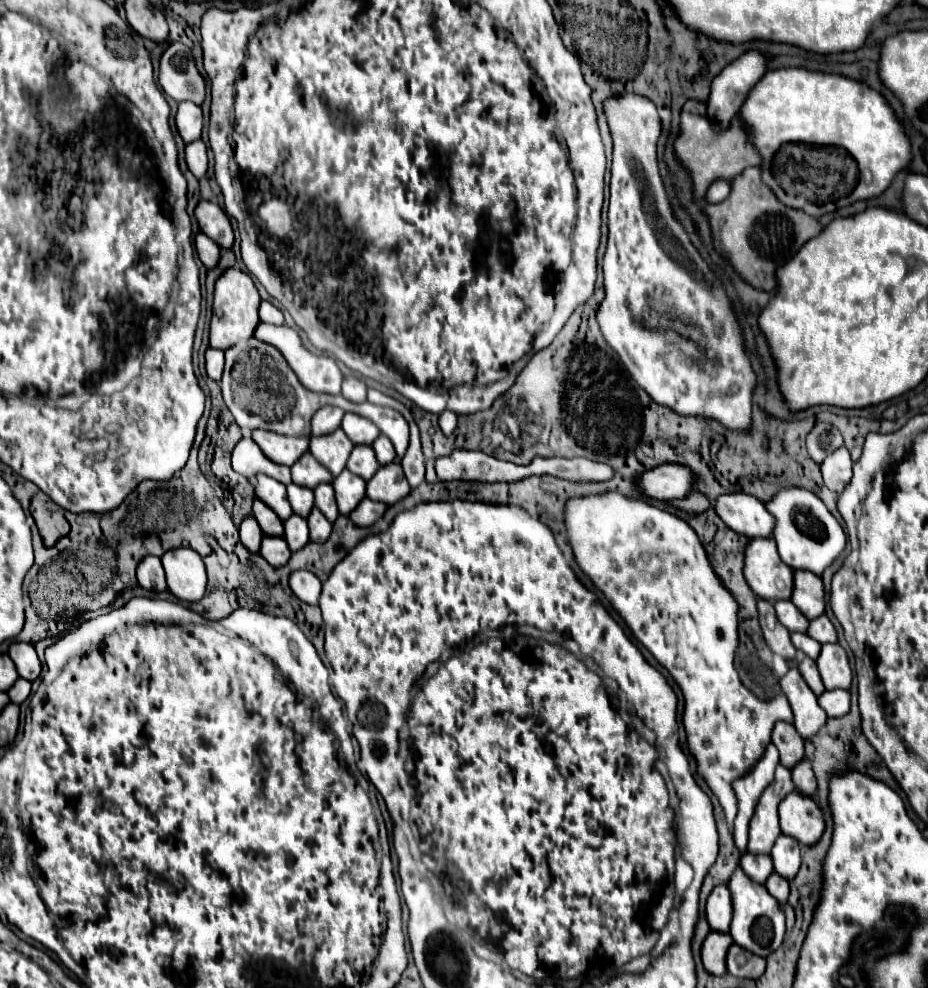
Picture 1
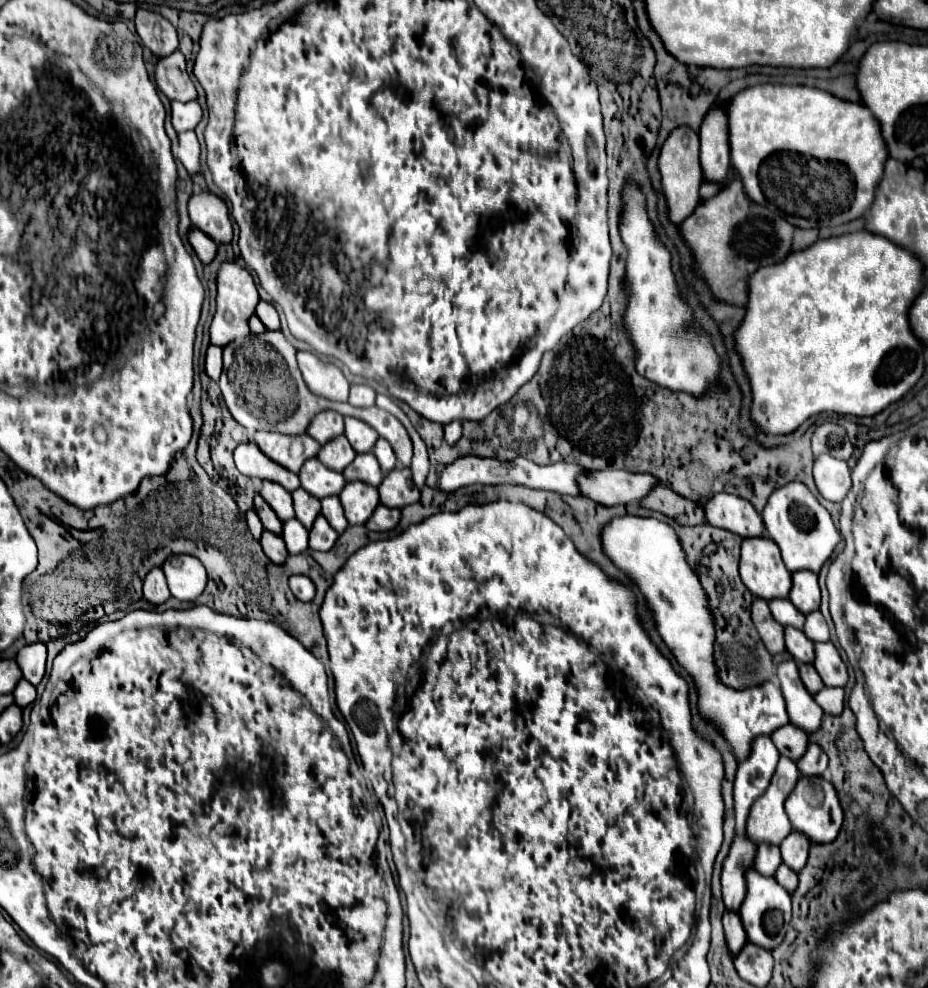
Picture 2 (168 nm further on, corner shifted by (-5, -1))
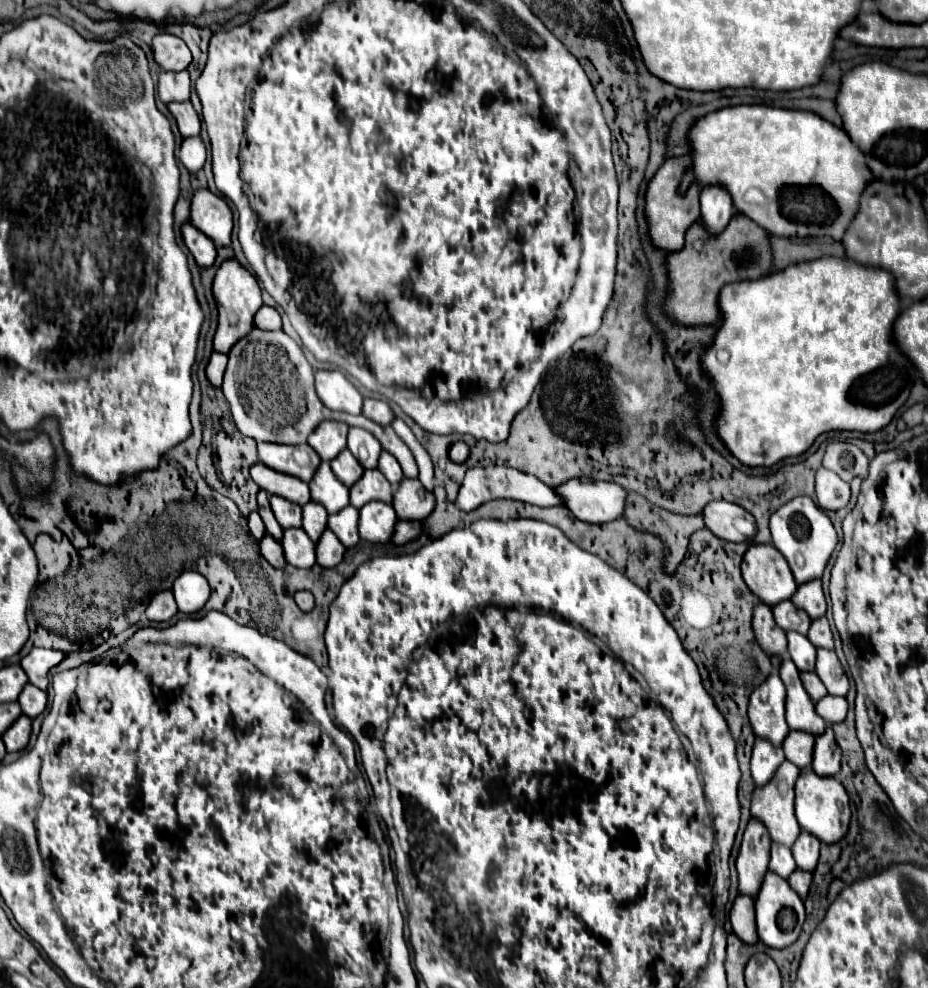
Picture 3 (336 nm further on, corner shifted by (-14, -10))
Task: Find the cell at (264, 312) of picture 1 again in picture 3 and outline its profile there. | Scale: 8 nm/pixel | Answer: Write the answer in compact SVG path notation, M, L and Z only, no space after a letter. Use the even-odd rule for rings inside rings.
M262 306L256 316L254 316L254 324L262 330L282 330L282 320L280 314L270 308L270 306Z

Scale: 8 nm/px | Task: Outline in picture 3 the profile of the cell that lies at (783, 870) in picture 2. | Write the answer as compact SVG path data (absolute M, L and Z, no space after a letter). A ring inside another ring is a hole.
M794 870L788 878L788 884L798 892L798 896L806 896L808 890L810 890L810 884L812 884L812 874L810 872L804 872L804 870Z

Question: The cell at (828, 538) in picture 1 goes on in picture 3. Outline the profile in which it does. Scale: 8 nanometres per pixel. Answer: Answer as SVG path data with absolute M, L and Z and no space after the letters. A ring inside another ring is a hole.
M796 496L784 506L780 506L770 516L770 532L772 532L772 544L788 560L790 570L798 584L822 578L828 560L838 546L838 534L832 520L824 514L824 510L816 506L816 502L810 496Z

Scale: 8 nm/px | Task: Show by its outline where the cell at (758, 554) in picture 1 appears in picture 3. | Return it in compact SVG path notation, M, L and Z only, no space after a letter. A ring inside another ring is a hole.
M752 544L746 550L742 576L748 588L768 606L790 600L798 588L786 558L772 544Z

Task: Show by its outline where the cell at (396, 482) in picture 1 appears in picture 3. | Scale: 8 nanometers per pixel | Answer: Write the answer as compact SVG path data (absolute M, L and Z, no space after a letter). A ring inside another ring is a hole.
M404 478L394 494L392 508L400 520L424 520L434 510L434 494L422 488L420 480Z

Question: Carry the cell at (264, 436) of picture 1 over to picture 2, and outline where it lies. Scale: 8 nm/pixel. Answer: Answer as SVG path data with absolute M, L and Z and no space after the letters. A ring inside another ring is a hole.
M259 431L255 433L255 445L275 463L287 467L293 473L299 473L301 465L315 457L319 451L319 443L305 435L277 435L271 431Z

